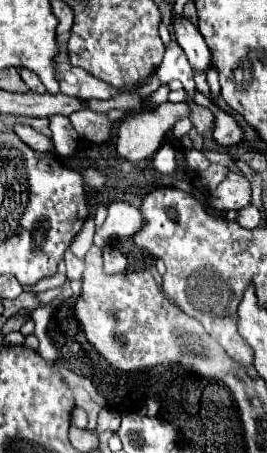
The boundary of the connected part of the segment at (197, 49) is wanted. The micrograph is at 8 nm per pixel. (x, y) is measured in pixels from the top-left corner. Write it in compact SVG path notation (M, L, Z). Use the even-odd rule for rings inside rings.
M181 16L173 20L173 32L177 36L179 46L185 50L191 68L195 72L207 72L211 64L211 52L199 30L185 16Z

